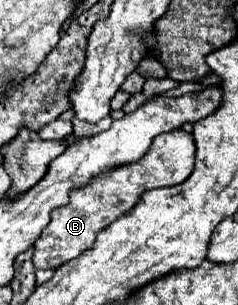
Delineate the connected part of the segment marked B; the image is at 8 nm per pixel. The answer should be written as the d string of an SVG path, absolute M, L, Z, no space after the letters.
M175 129L155 137L151 149L145 157L133 165L111 169L107 175L97 177L91 185L71 191L69 205L55 209L51 213L51 223L43 229L41 237L35 241L35 267L37 269L57 269L59 265L75 259L85 249L91 249L99 231L111 225L117 217L131 213L131 209L141 199L141 193L155 187L171 187L185 181L193 171L195 161L195 141L191 133Z

